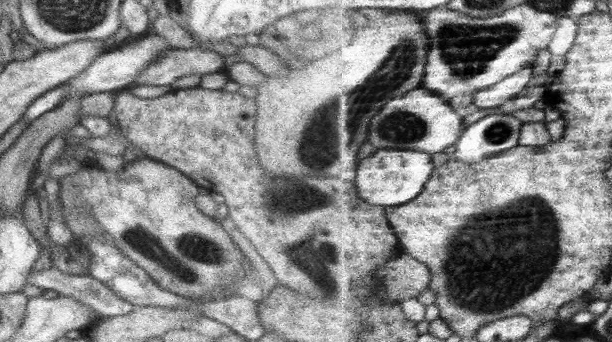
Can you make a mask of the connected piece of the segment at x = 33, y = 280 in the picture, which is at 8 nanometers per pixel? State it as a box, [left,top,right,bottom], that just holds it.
[27,266,135,318]

